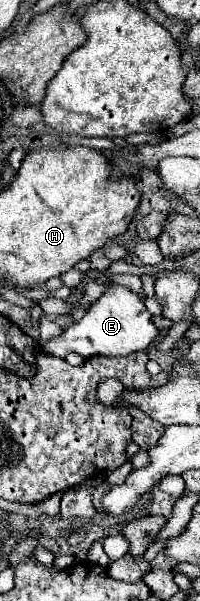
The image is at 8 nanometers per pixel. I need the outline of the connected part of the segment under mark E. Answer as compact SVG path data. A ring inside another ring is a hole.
M111 285L109 291L89 307L81 321L71 323L61 337L41 343L41 347L45 353L55 357L65 357L69 353L79 353L85 359L93 355L123 357L135 351L149 349L159 335L161 329L153 323L153 315L147 311L143 301L129 287Z

